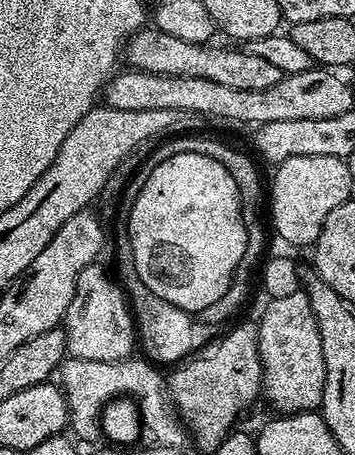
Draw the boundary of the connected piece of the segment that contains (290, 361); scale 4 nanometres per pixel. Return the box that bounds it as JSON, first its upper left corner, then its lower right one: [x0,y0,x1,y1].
[257,289,325,415]

